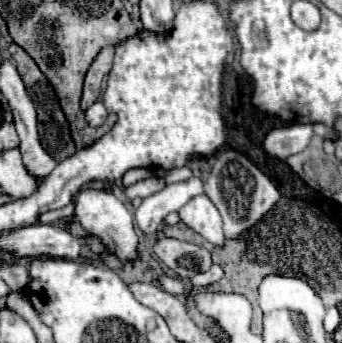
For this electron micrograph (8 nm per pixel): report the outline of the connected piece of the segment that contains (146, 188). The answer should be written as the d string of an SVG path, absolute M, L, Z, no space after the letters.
M149 176L149 178L143 178L143 180L139 180L137 184L125 188L125 194L127 194L129 198L137 198L137 196L139 196L139 198L147 198L147 196L159 192L163 186L165 186L165 180L163 180L163 178L159 178L159 176Z

